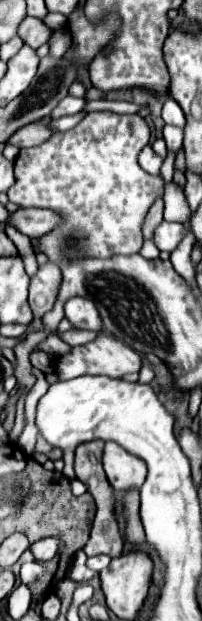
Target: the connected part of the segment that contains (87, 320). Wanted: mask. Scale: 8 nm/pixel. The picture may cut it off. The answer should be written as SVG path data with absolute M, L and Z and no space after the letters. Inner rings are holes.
M70 298L64 308L66 308L66 318L76 328L94 330L94 332L102 330L102 320L100 320L100 314L98 314L92 300L88 300L88 298Z

